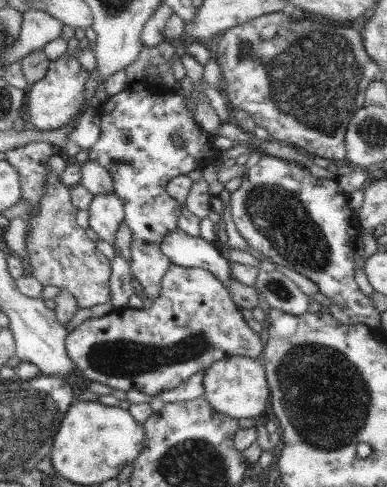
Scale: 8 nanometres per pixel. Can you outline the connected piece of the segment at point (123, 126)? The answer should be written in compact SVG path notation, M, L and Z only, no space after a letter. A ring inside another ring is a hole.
M145 80L131 82L125 90L109 96L99 107L100 110L100 136L92 148L88 149L89 160L98 162L103 166L113 180L114 194L120 198L124 205L125 217L123 222L132 232L130 244L130 262L132 276L143 286L144 294L154 300L160 295L160 283L170 266L170 258L161 251L164 238L178 228L177 220L180 216L181 204L174 200L166 190L166 184L178 175L187 175L191 170L200 170L210 166L223 156L223 153L214 145L214 137L202 130L194 118L194 111L186 109L182 94L173 92L169 88L165 92L152 92L146 88ZM180 135L184 139L184 146L174 146L170 137Z

